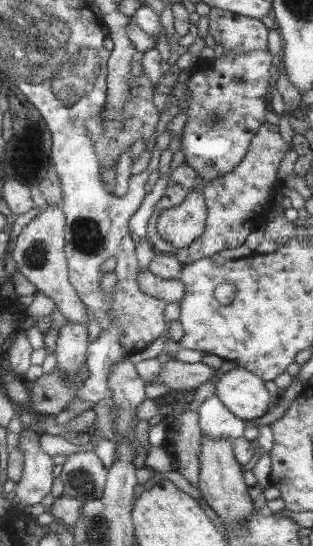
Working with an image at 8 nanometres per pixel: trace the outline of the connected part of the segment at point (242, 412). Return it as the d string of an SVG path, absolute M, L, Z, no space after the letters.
M238 364L215 382L214 389L227 410L243 421L261 417L271 401L261 378Z

